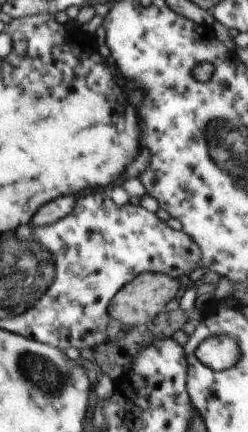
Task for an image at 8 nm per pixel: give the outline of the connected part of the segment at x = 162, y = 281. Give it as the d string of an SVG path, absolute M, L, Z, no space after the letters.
M146 272L127 283L114 297L108 306L109 317L118 319L123 326L134 327L152 321L165 308L164 306L176 297L181 282L168 275L158 272Z

